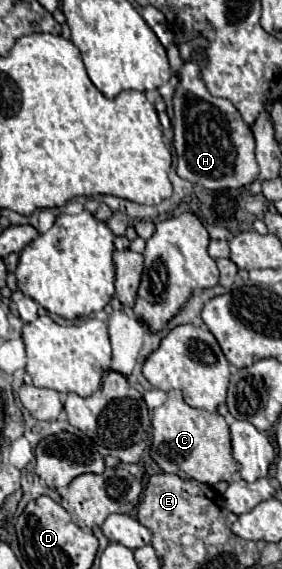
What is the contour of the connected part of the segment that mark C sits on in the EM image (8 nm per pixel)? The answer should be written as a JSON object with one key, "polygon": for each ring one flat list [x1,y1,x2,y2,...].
{"polygon":[[171,390,163,406,153,410,151,418,153,442,151,458,167,474,177,474,183,480,197,480,203,484,217,484,221,480,231,480,239,464,231,456,231,438,225,418,217,412,197,410,183,402,181,392]]}

